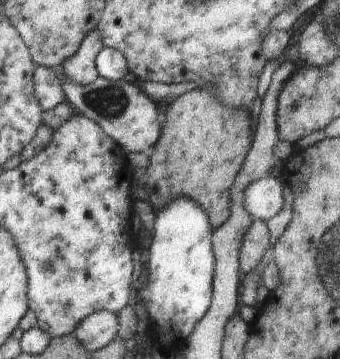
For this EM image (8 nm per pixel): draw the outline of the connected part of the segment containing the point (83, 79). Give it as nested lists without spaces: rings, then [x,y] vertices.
[[[94,30],[94,34],[86,38],[86,46],[82,46],[82,50],[78,49],[78,54],[74,54],[74,58],[70,57],[70,62],[62,66],[62,76],[76,84],[85,85],[96,81],[100,76],[97,71],[96,58],[103,48],[101,36],[98,30]]]

